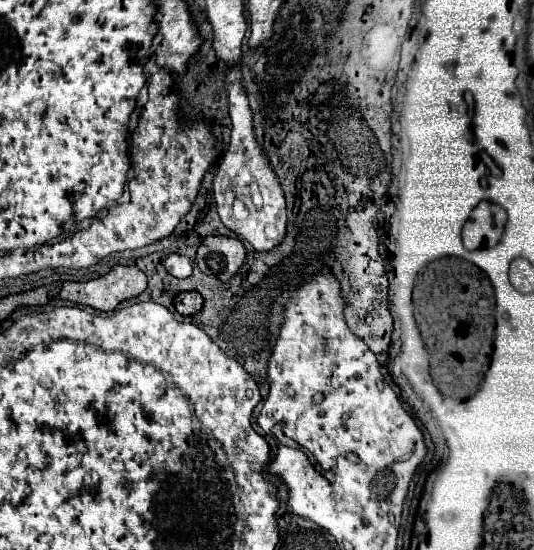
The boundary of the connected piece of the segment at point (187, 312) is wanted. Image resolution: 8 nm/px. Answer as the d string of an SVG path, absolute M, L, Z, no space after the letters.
M181 292L175 298L175 310L181 316L195 316L203 308L203 298L197 292Z

